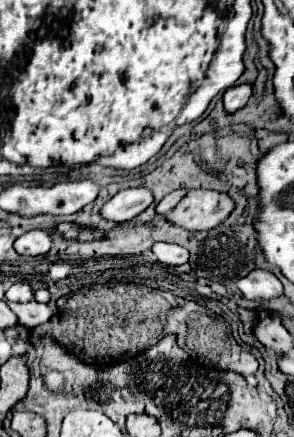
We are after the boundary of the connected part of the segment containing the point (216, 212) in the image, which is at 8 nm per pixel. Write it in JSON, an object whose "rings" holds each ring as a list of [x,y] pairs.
{"rings":[[[189,190],[165,218],[189,232],[209,230],[231,214],[231,198],[209,190]]]}

